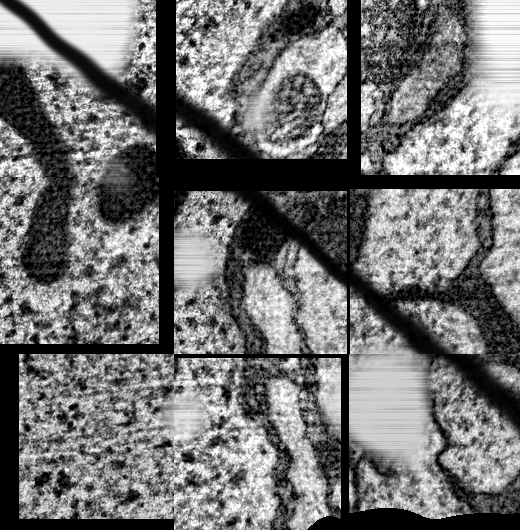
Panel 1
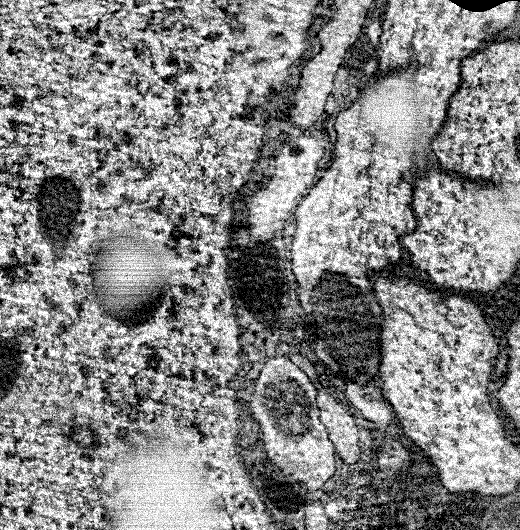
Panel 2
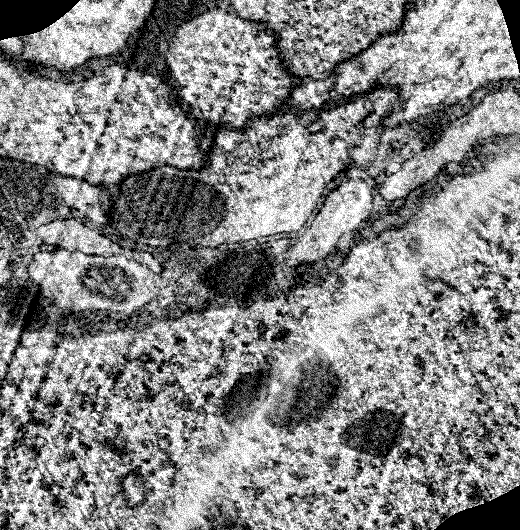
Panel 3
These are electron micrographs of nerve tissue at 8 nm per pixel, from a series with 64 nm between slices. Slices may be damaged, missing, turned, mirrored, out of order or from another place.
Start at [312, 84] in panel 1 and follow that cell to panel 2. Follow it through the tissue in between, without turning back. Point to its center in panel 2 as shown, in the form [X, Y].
[296, 441]

